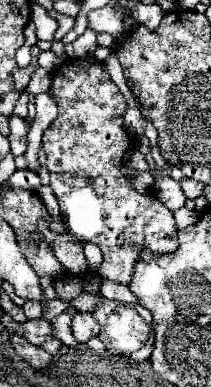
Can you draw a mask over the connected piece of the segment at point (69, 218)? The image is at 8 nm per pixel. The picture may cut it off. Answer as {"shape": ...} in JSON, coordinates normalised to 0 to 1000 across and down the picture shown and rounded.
{"shape":[[[327,152],[261,189],[232,225],[232,245],[261,256],[280,276],[270,307],[204,344],[204,390],[223,395],[223,437],[242,447],[242,488],[280,519],[289,561],[318,597],[374,618],[469,633],[488,654],[488,680],[460,705],[488,721],[526,721],[573,736],[611,736],[630,716],[640,680],[678,643],[716,654],[820,654],[848,638],[839,623],[839,581],[820,566],[820,545],[801,545],[735,504],[659,499],[621,468],[564,442],[564,426],[592,416],[602,390],[621,385],[621,349],[583,328],[592,256],[564,240],[555,220],[498,189],[488,163],[450,152]]]}

